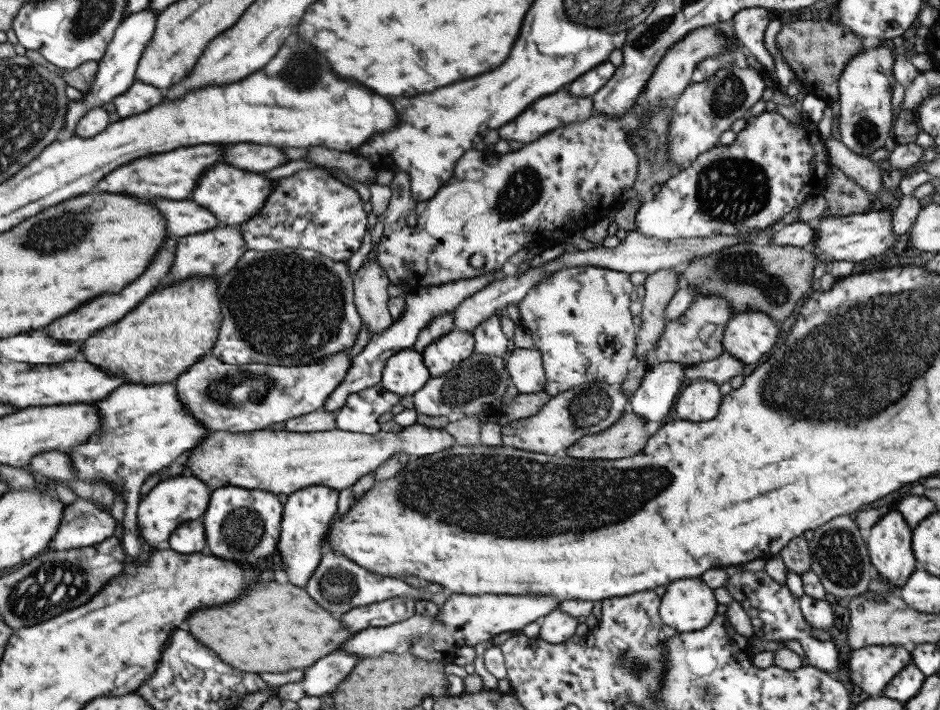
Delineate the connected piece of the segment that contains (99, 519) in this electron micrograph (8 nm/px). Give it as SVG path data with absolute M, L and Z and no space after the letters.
M77 499L63 510L60 526L50 539L46 551L84 548L117 535L120 524L111 512L102 511L88 499Z

